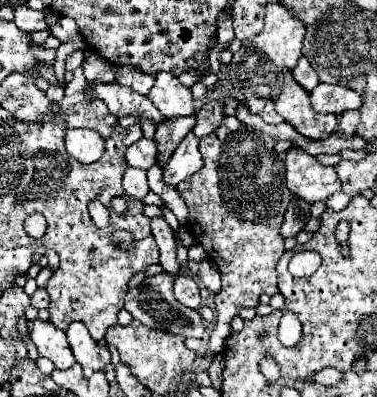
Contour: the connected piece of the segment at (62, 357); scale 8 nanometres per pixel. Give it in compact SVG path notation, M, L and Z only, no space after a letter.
M31 320L27 326L29 326L29 336L37 346L37 352L49 358L55 364L55 368L67 370L75 364L73 352L67 344L67 336L63 330L55 328L51 322L41 322L41 320Z

